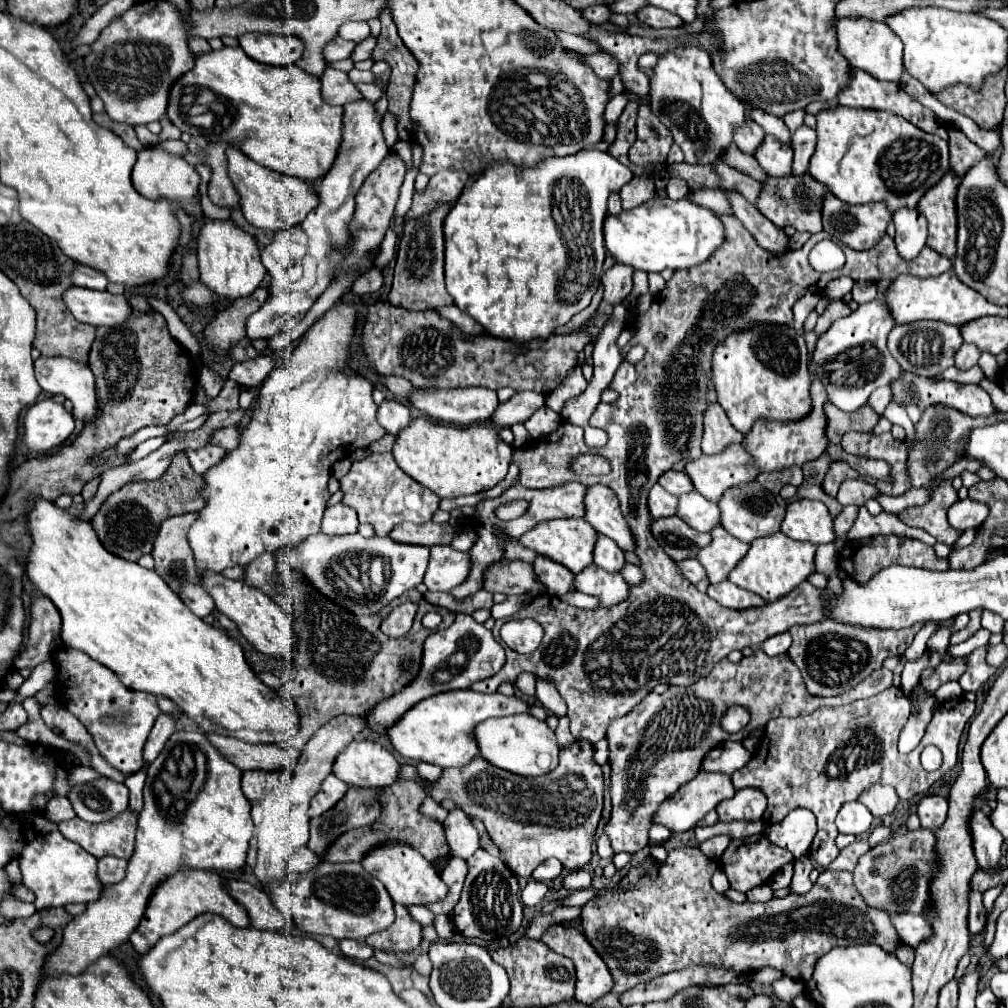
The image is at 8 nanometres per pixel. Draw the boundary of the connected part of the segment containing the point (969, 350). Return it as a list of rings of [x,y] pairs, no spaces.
[[[963,344],[961,350],[955,354],[955,366],[961,368],[961,370],[969,370],[971,366],[977,364],[981,352],[977,350],[977,346],[973,344]]]

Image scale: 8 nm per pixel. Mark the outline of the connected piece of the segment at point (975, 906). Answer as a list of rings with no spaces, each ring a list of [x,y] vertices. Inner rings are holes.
[[[971,892],[969,896],[971,906],[969,906],[969,932],[971,936],[977,936],[985,928],[985,906],[983,906],[983,894],[981,892]]]

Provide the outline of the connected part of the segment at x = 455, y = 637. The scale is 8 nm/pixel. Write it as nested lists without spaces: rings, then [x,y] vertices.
[[[457,614],[457,620],[449,628],[437,630],[427,636],[419,678],[415,678],[405,690],[401,690],[401,694],[395,694],[393,698],[379,702],[373,714],[367,714],[369,728],[375,730],[377,726],[379,730],[385,730],[387,726],[393,726],[393,722],[401,718],[405,710],[409,710],[423,698],[429,698],[439,692],[469,688],[473,682],[497,674],[503,668],[503,664],[505,664],[505,650],[493,638],[491,630],[487,630],[483,624],[477,624],[469,614]]]

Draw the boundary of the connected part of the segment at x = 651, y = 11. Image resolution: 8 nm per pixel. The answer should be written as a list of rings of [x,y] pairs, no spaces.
[[[647,6],[645,10],[637,12],[637,20],[651,26],[651,28],[681,28],[685,22],[681,22],[681,18],[677,18],[675,14],[661,10],[657,6]]]

